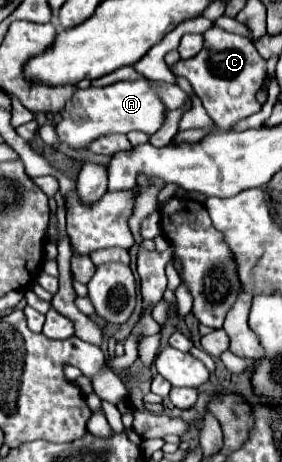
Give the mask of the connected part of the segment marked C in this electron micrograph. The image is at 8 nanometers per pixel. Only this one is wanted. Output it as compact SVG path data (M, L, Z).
M212 26L210 30L206 30L204 40L206 40L204 48L194 58L178 60L176 64L170 66L170 70L176 76L184 76L192 84L208 116L214 120L218 128L228 132L232 124L262 108L256 102L254 94L266 76L266 60L258 54L250 38L230 34L218 26Z

